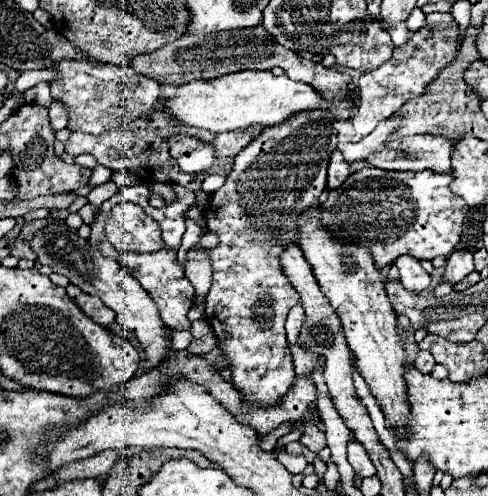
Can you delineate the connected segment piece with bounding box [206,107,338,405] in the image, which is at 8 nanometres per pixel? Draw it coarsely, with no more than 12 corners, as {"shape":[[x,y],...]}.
{"shape":[[324,107],[238,153],[206,205],[206,321],[248,401],[296,379],[278,255],[326,189]]}

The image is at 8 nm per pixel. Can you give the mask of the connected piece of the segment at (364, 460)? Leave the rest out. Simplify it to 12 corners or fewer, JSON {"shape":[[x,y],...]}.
{"shape":[[348,441],[348,461],[361,478],[376,473],[358,441]]}

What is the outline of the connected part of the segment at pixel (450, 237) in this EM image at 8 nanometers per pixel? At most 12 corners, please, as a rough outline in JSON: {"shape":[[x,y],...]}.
{"shape":[[354,171],[322,223],[378,269],[456,249],[450,173]]}

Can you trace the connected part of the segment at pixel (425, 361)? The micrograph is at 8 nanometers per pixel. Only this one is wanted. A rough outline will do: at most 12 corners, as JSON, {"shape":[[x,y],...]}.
{"shape":[[420,351],[412,365],[422,373],[430,373],[434,357]]}

